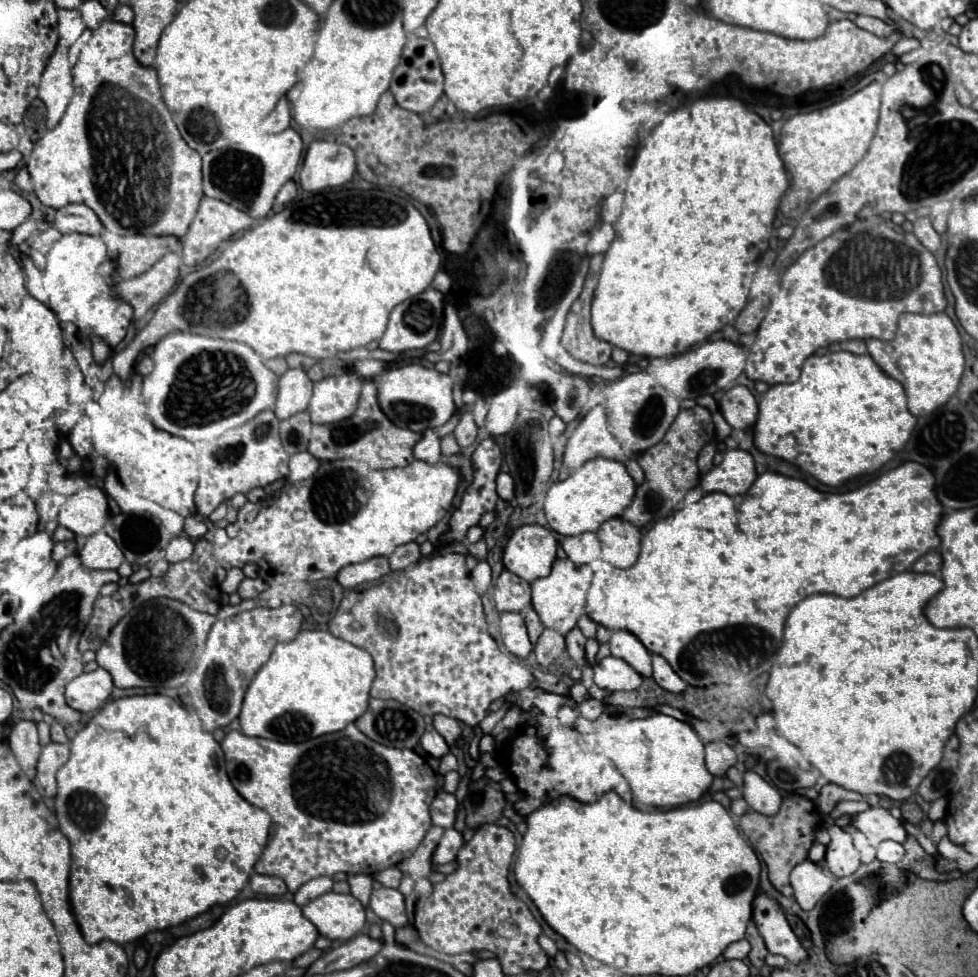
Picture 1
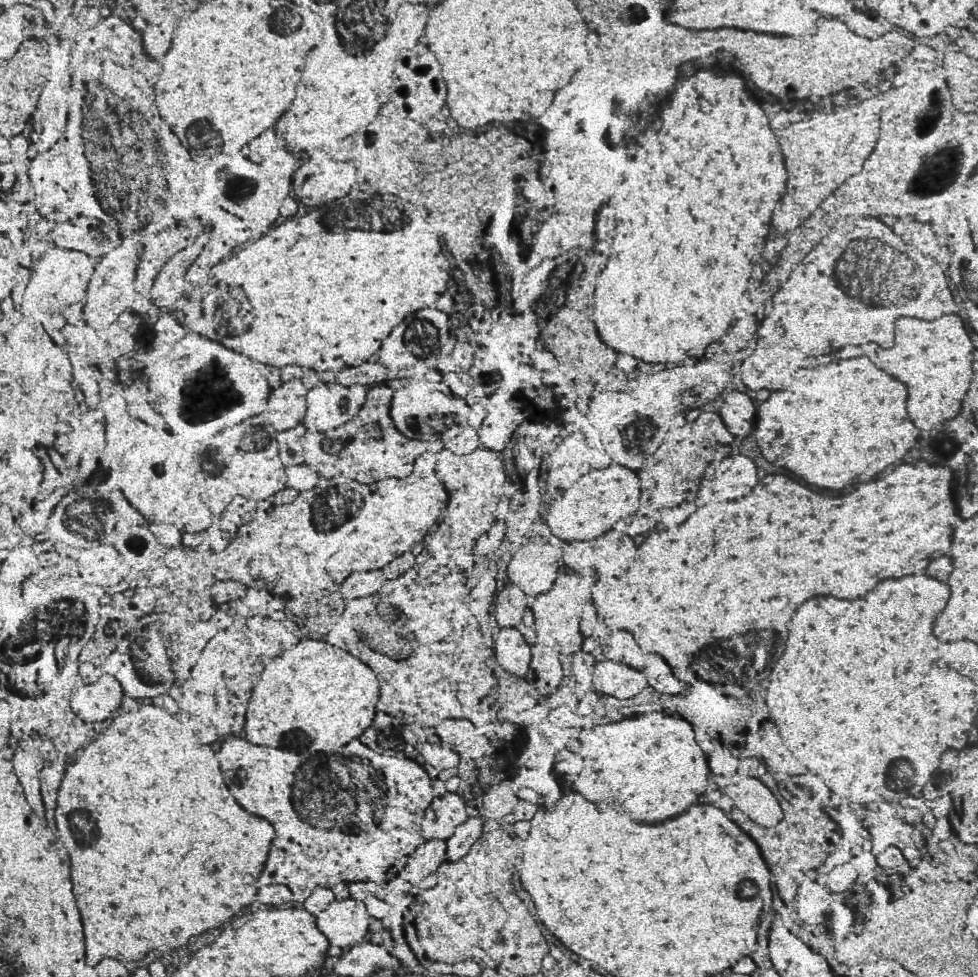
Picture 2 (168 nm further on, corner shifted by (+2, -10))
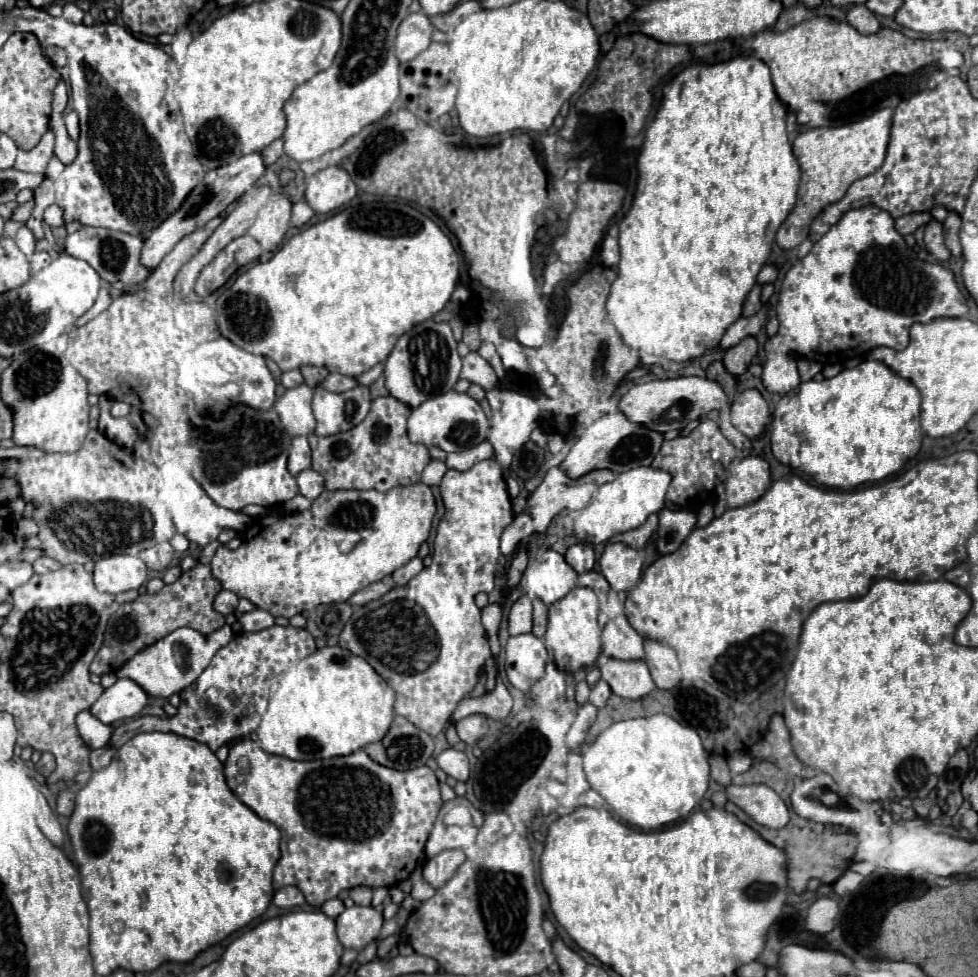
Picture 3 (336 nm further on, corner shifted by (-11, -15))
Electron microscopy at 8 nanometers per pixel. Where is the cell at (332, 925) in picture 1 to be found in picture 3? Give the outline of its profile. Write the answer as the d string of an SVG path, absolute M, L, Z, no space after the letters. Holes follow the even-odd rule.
M353 905L345 909L337 919L337 937L343 947L363 949L369 941L373 941L383 925L383 915L373 907Z

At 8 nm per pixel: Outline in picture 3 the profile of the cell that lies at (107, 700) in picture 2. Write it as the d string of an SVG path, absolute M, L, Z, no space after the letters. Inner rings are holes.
M117 679L103 695L89 707L91 715L105 725L131 719L147 705L147 693L131 679Z

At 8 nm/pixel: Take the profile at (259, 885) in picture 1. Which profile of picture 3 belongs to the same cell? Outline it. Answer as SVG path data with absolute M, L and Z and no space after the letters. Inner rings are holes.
M283 887L283 889L275 891L273 903L277 907L281 907L281 909L293 909L297 905L303 905L305 897L303 897L303 893L297 887Z

